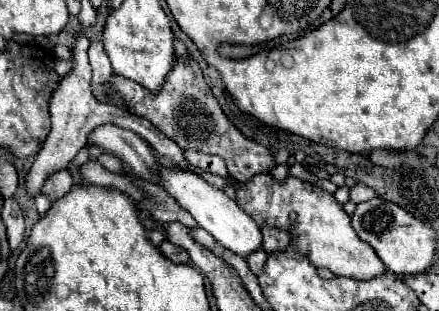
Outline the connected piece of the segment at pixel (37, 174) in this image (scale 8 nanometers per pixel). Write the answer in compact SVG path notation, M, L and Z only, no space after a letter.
M85 36L77 37L75 41L75 47L72 50L72 63L75 65L75 69L61 79L59 87L55 89L53 97L51 97L51 133L47 135L45 143L43 143L43 149L39 151L29 175L27 175L27 191L29 195L33 197L41 187L43 187L43 181L59 171L59 169L67 169L69 161L77 155L77 151L87 143L87 137L89 133L103 125L103 123L115 123L119 127L127 127L129 131L135 131L137 135L141 135L161 157L167 157L171 163L175 163L177 167L187 167L187 161L183 157L183 149L179 149L179 145L175 145L175 141L167 139L159 129L155 129L155 125L145 119L145 117L139 117L135 113L129 113L129 109L125 107L113 107L113 105L103 105L99 101L95 101L93 93L91 93L91 65L89 65L88 48L90 42Z

